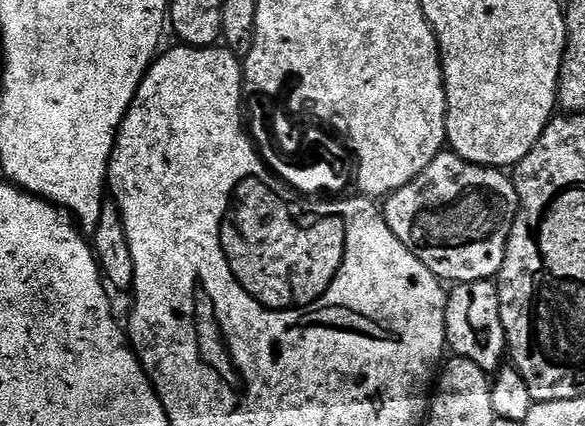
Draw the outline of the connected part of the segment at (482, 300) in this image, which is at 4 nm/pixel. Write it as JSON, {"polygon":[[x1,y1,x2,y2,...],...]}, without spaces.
{"polygon":[[492,280,456,283,450,288,447,296,447,346,458,358,473,361,473,365,485,372,495,373,504,366,508,354,507,338,501,325,499,289]]}

